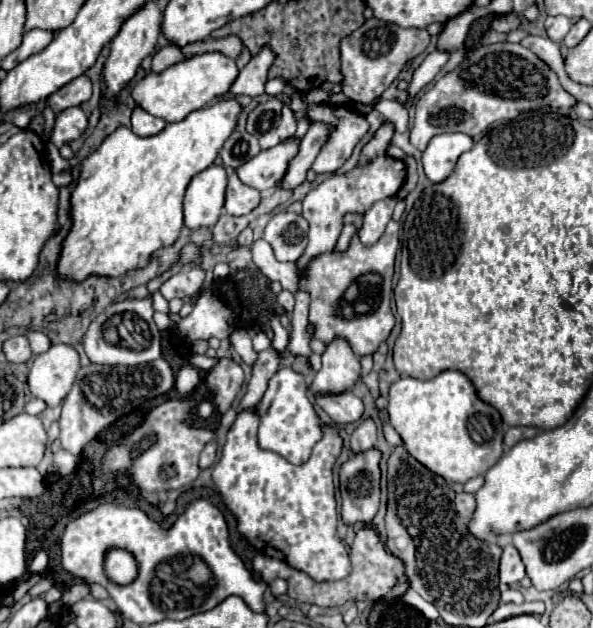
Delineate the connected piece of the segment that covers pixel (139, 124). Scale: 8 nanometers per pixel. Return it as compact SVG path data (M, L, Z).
M135 108L133 110L131 122L133 122L133 132L137 136L155 136L157 132L161 132L167 126L165 120L157 118L157 116L149 114L149 112L145 112L143 108Z

